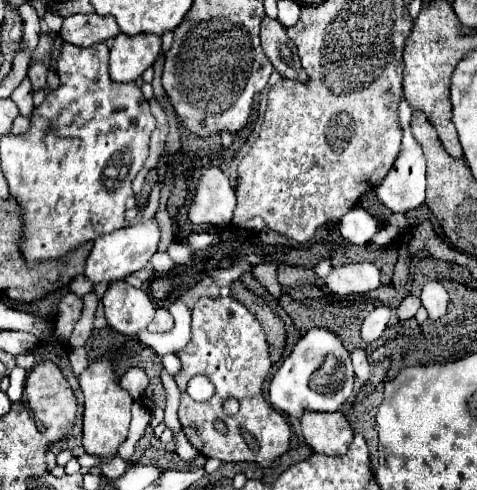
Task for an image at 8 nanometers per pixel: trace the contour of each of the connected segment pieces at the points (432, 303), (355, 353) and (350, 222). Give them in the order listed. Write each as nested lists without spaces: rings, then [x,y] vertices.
[[[432,280],[432,282],[424,284],[420,300],[422,300],[422,306],[428,310],[430,320],[438,320],[442,314],[446,314],[448,292],[438,280]]]
[[[352,350],[350,352],[350,358],[352,358],[352,366],[354,366],[354,374],[366,384],[368,382],[368,376],[370,376],[370,364],[368,364],[368,358],[366,358],[366,352],[364,350]]]
[[[356,206],[340,220],[340,236],[350,244],[366,244],[380,230],[380,220],[366,208]]]

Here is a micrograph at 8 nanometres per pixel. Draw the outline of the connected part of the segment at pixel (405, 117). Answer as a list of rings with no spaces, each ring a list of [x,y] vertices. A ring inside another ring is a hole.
[[[406,100],[400,102],[400,126],[404,130],[404,138],[402,138],[402,146],[400,146],[400,154],[394,162],[394,166],[390,168],[388,176],[376,186],[376,198],[390,210],[390,212],[408,212],[414,210],[418,206],[424,204],[424,190],[426,190],[426,160],[422,154],[420,144],[416,142],[416,138],[410,132],[410,120],[412,120],[412,108]]]

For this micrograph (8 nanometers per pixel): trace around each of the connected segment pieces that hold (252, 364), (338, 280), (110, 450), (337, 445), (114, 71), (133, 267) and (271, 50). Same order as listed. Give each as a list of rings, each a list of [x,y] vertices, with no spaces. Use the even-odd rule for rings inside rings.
[[[230,296],[200,298],[192,308],[192,338],[176,356],[182,364],[180,372],[174,376],[182,392],[178,416],[188,440],[198,452],[222,462],[256,462],[258,466],[268,468],[274,458],[288,450],[290,426],[262,394],[262,384],[272,368],[268,342],[262,326],[244,304]],[[194,374],[206,374],[214,382],[216,394],[212,400],[194,402],[188,396],[186,384]],[[228,398],[240,402],[240,410],[234,416],[226,416],[222,408]]]
[[[348,264],[340,268],[332,268],[324,278],[324,286],[340,298],[346,296],[362,296],[380,286],[380,272],[374,264]]]
[[[104,356],[90,364],[80,376],[80,388],[84,392],[84,436],[82,446],[88,454],[98,456],[100,460],[110,460],[118,454],[118,446],[128,436],[130,426],[130,408],[132,408],[132,396],[118,386],[114,380],[114,368],[110,362],[110,356]]]
[[[306,412],[302,416],[302,434],[306,438],[306,444],[316,454],[326,456],[344,456],[354,432],[350,428],[350,422],[342,412]]]
[[[118,34],[110,48],[110,78],[114,82],[134,82],[154,64],[160,52],[158,36]]]
[[[156,216],[150,220],[140,220],[136,226],[126,226],[122,230],[104,234],[94,240],[84,274],[92,282],[114,282],[126,278],[150,262],[152,254],[158,248],[158,242],[160,242],[160,226]]]
[[[264,18],[260,38],[262,38],[264,54],[270,58],[270,62],[274,64],[274,68],[278,70],[278,74],[282,78],[292,78],[298,82],[308,80],[308,76],[300,64],[296,44],[288,38],[286,28],[278,20]]]

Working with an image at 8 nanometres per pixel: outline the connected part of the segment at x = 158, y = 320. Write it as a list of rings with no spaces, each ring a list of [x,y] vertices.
[[[158,308],[158,310],[156,310],[156,318],[154,318],[152,324],[148,326],[148,330],[150,330],[150,332],[168,332],[168,330],[172,330],[172,326],[174,326],[172,314],[170,314],[166,308]]]

